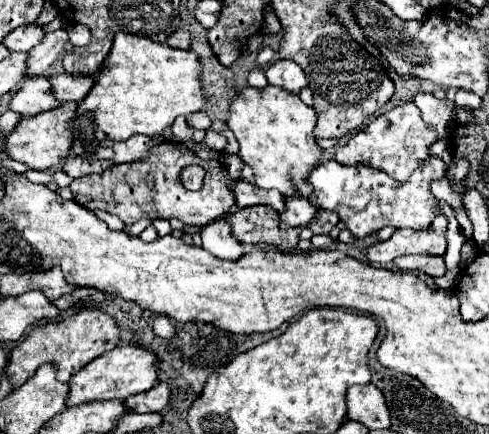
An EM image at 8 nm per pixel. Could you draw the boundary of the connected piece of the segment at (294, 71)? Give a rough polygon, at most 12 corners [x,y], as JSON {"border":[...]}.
{"border":[[291,60],[267,68],[271,86],[299,94],[307,86],[305,72]]}

